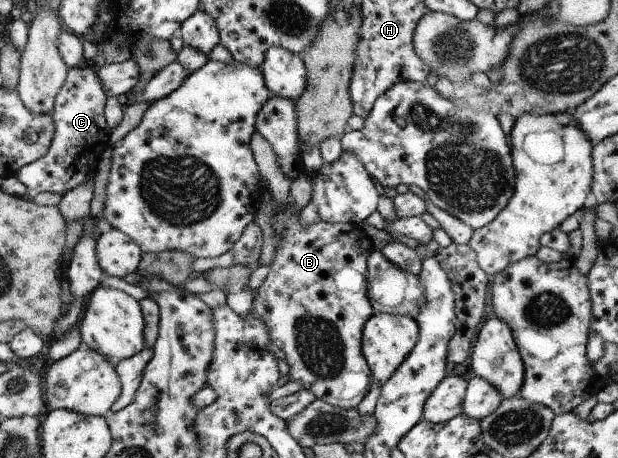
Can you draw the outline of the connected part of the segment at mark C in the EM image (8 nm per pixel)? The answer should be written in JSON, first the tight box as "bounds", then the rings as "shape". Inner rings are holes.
{"bounds":[16,67,111,194],"shape":[[[75,67],[69,70],[66,81],[52,110],[54,140],[48,154],[40,160],[22,166],[17,171],[16,178],[25,185],[27,190],[35,194],[52,192],[52,194],[67,194],[92,179],[99,157],[109,146],[111,129],[105,120],[106,94],[102,90],[98,76],[93,67]]]}

